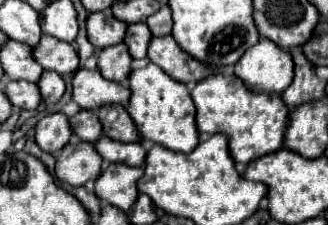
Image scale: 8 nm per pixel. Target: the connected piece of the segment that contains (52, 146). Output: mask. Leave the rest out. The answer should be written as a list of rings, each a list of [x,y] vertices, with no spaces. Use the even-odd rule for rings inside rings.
[[[52,113],[38,121],[34,139],[42,151],[58,153],[70,141],[70,135],[72,133],[68,133],[68,117],[62,113]]]

